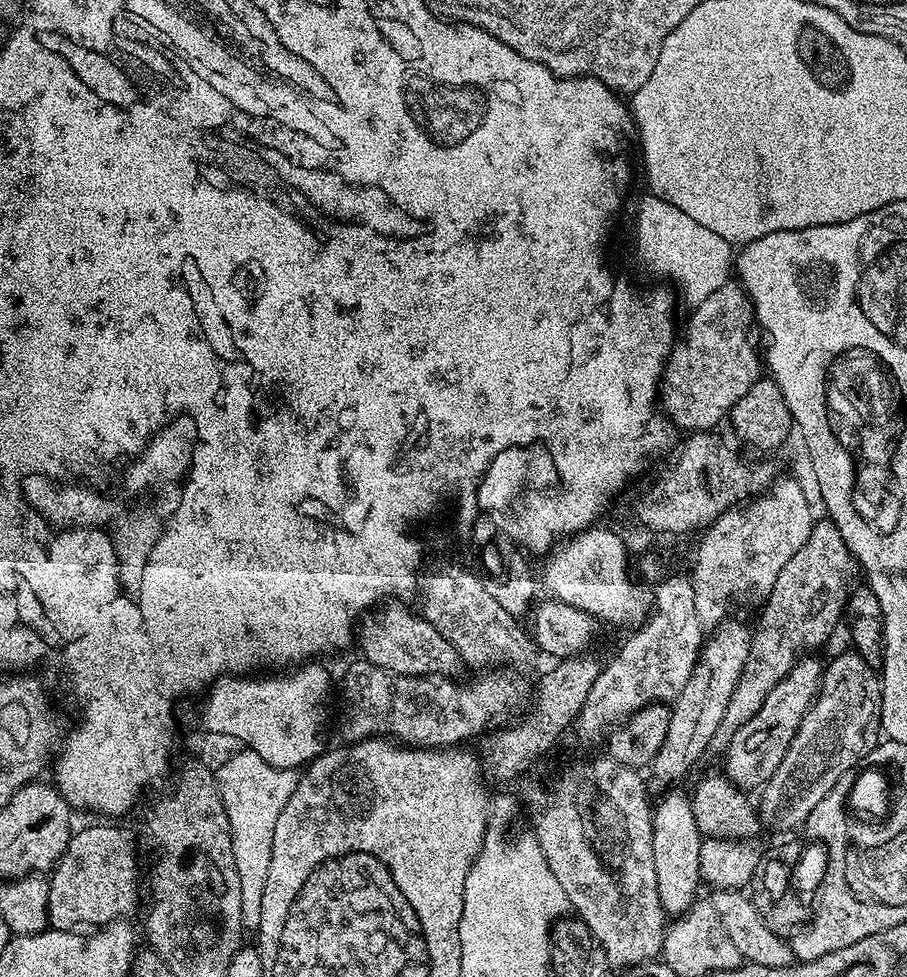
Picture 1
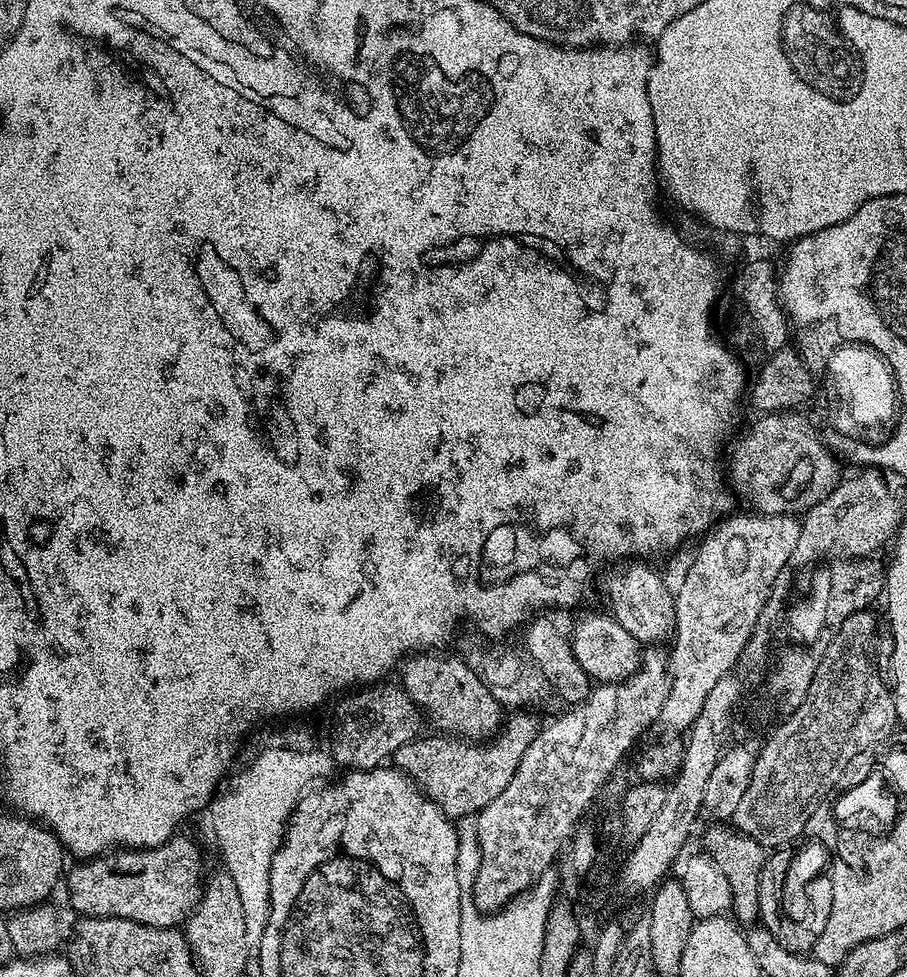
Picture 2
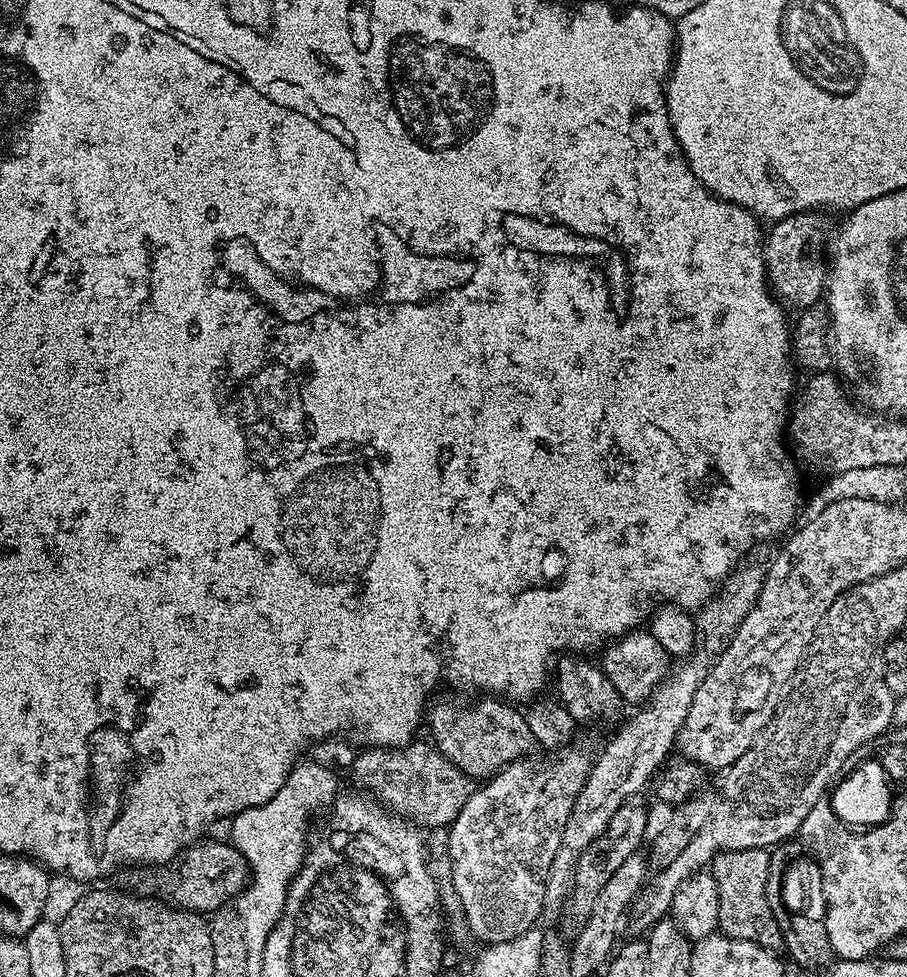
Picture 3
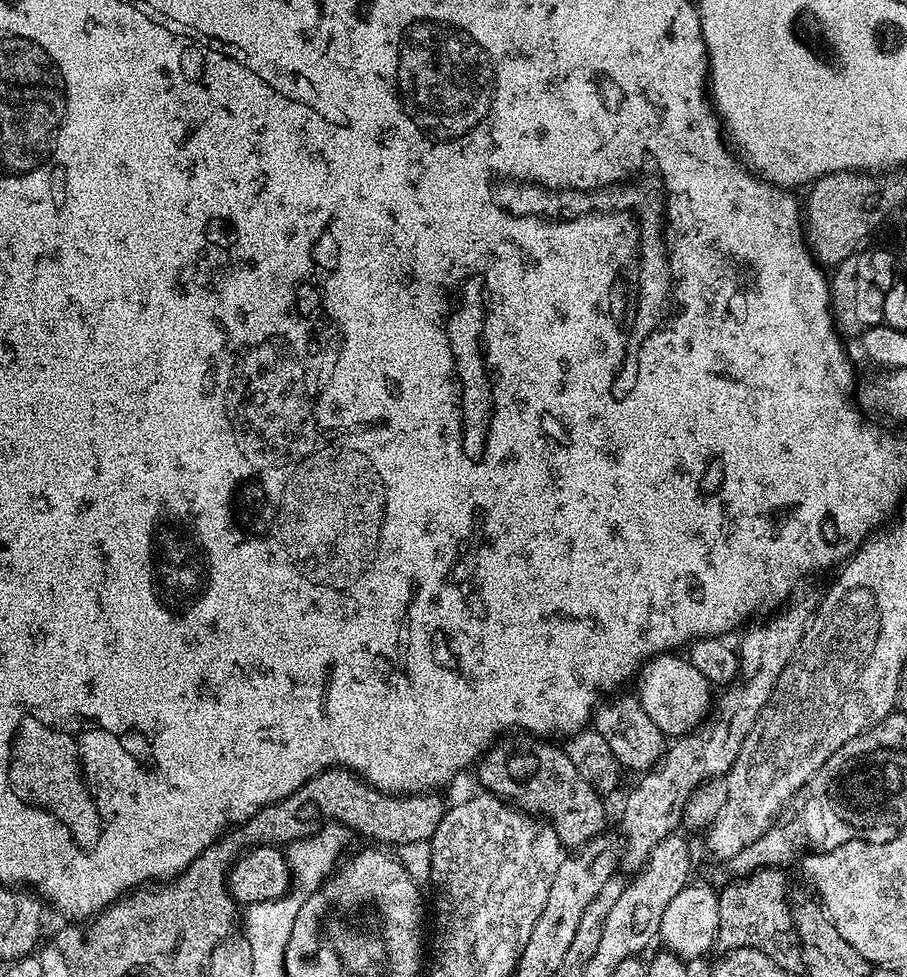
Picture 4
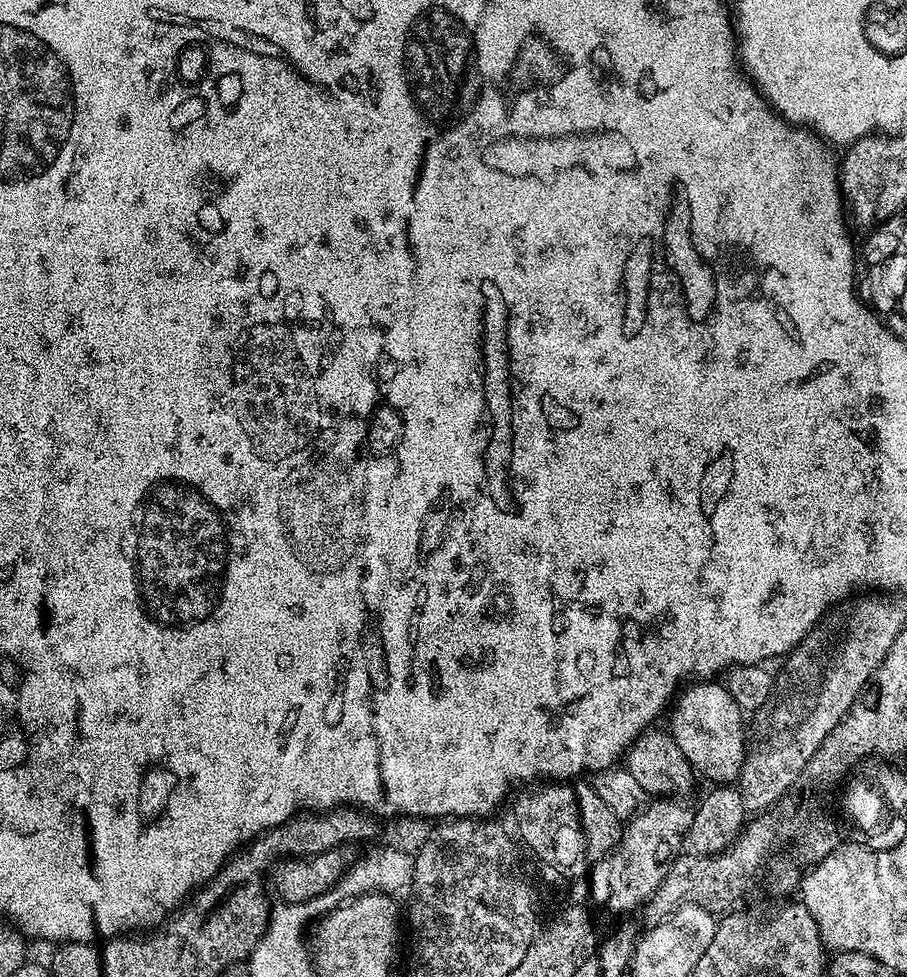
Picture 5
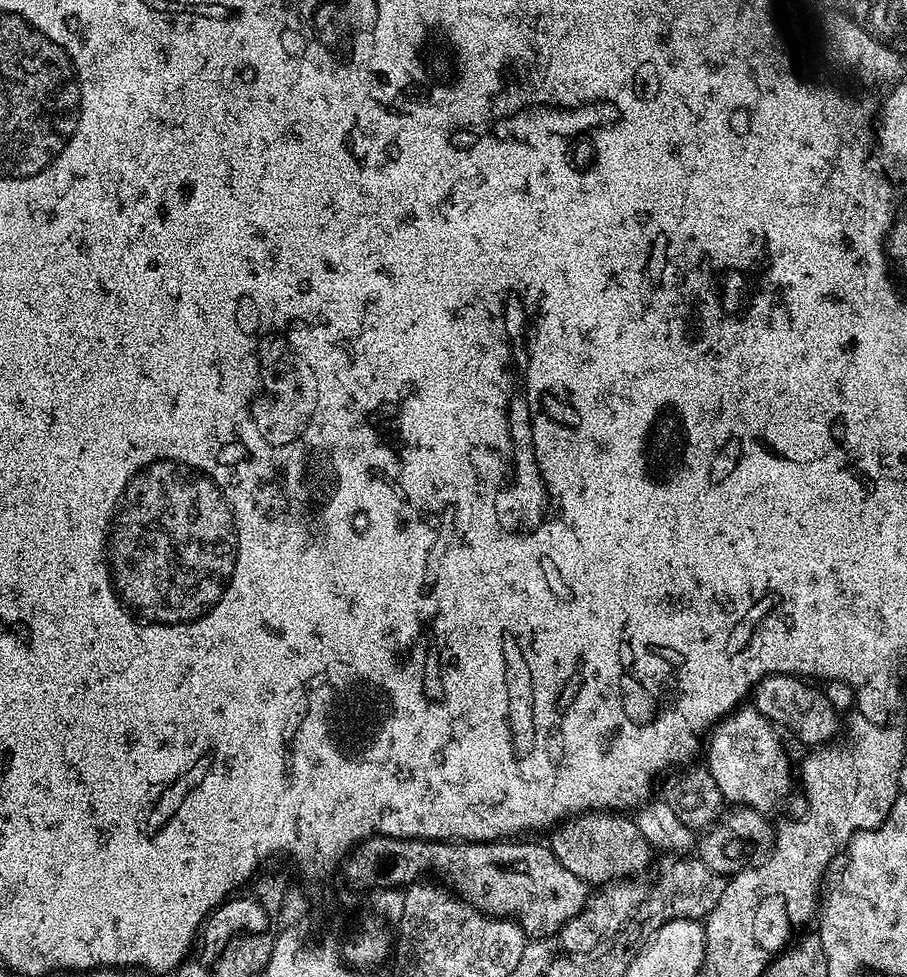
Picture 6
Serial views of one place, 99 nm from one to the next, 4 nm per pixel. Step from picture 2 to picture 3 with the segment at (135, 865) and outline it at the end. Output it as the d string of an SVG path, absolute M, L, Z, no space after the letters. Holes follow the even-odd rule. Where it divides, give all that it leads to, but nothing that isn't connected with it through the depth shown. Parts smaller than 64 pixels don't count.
M211 838L191 844L167 864L153 867L151 870L133 872L136 873L128 880L129 889L140 894L156 894L156 891L160 891L159 895L171 907L201 914L215 913L221 906L235 901L247 888L250 879L248 863L243 854L237 848L233 848L231 843Z

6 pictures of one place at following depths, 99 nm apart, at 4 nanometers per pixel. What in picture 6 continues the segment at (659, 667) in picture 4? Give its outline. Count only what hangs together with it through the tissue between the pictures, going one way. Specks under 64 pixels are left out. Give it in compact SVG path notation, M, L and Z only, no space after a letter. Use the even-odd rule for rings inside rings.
M753 706L737 708L711 729L706 740L706 767L729 805L747 806L768 814L794 788L794 768L788 765L784 744L775 731L773 722Z

